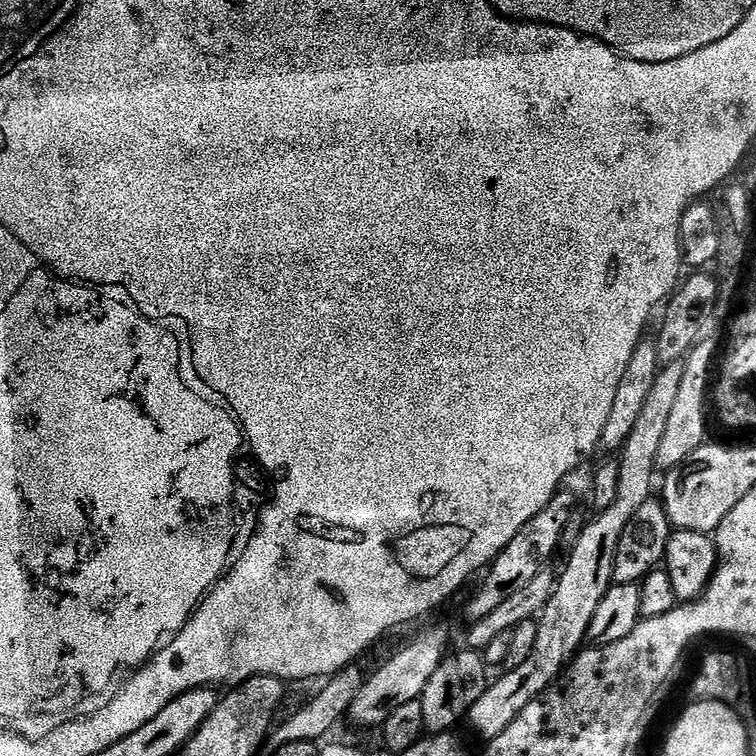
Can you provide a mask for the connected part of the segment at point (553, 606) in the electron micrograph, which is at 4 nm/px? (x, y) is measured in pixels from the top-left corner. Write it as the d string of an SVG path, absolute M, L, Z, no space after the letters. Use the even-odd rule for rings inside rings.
M683 363L666 364L659 369L654 386L639 413L638 422L618 453L618 498L614 498L614 506L610 506L610 510L593 515L593 520L581 527L575 543L571 545L572 553L564 564L564 573L559 573L556 589L538 617L538 642L534 642L530 658L526 658L518 670L507 670L497 680L495 677L482 698L478 698L478 702L468 709L466 724L481 736L481 741L498 738L498 734L502 734L502 730L506 730L506 726L510 726L510 722L514 722L514 718L518 718L518 714L522 714L522 710L534 702L534 698L543 696L587 641L590 618L594 618L598 602L602 602L606 590L613 585L612 571L619 539L639 508L653 499L652 483L658 475L658 446L666 435L666 426L678 399L678 390L682 387L683 373Z

